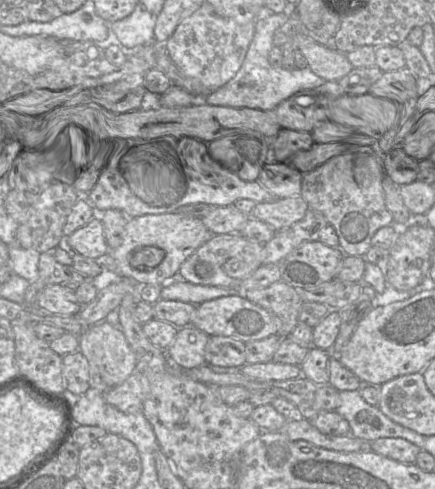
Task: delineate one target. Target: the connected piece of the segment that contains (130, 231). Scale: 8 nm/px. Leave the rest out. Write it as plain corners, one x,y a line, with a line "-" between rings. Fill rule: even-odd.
183,213
147,214
130,218
122,244
110,249
100,261
116,276
130,278
139,286
164,285
178,276
182,263
212,234
199,217

